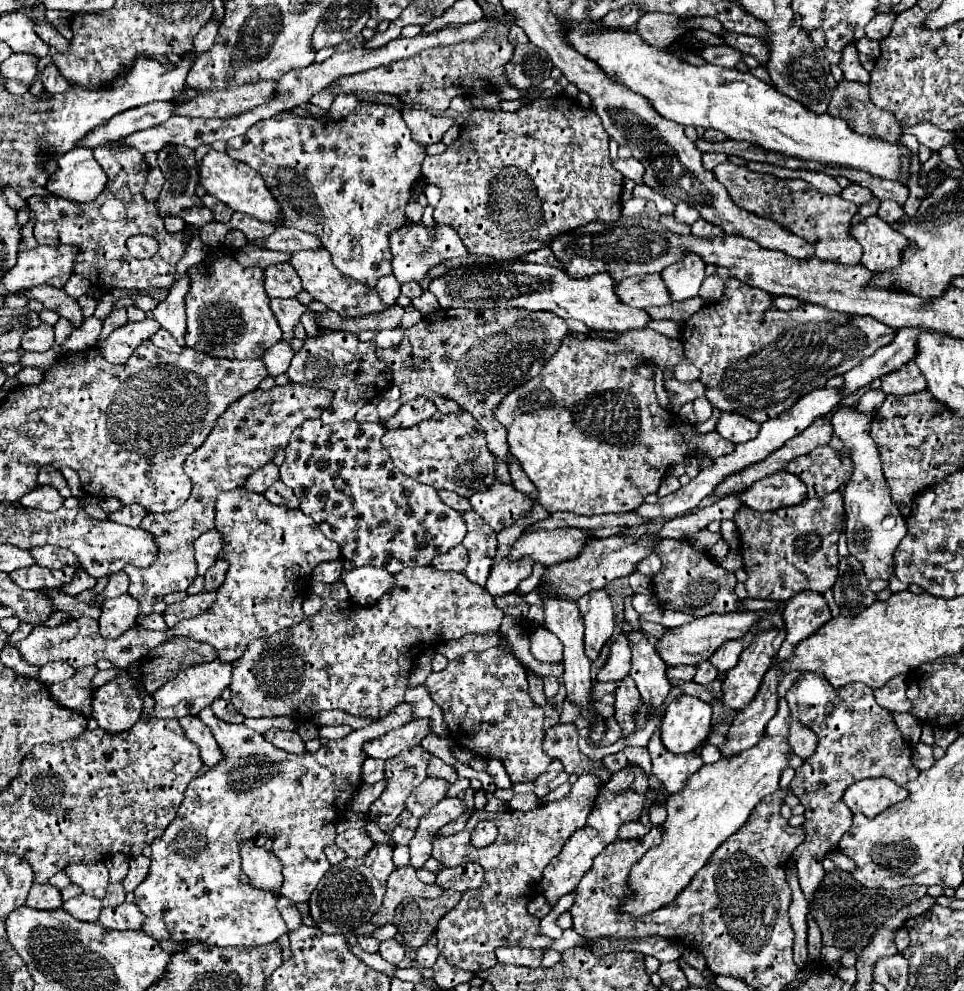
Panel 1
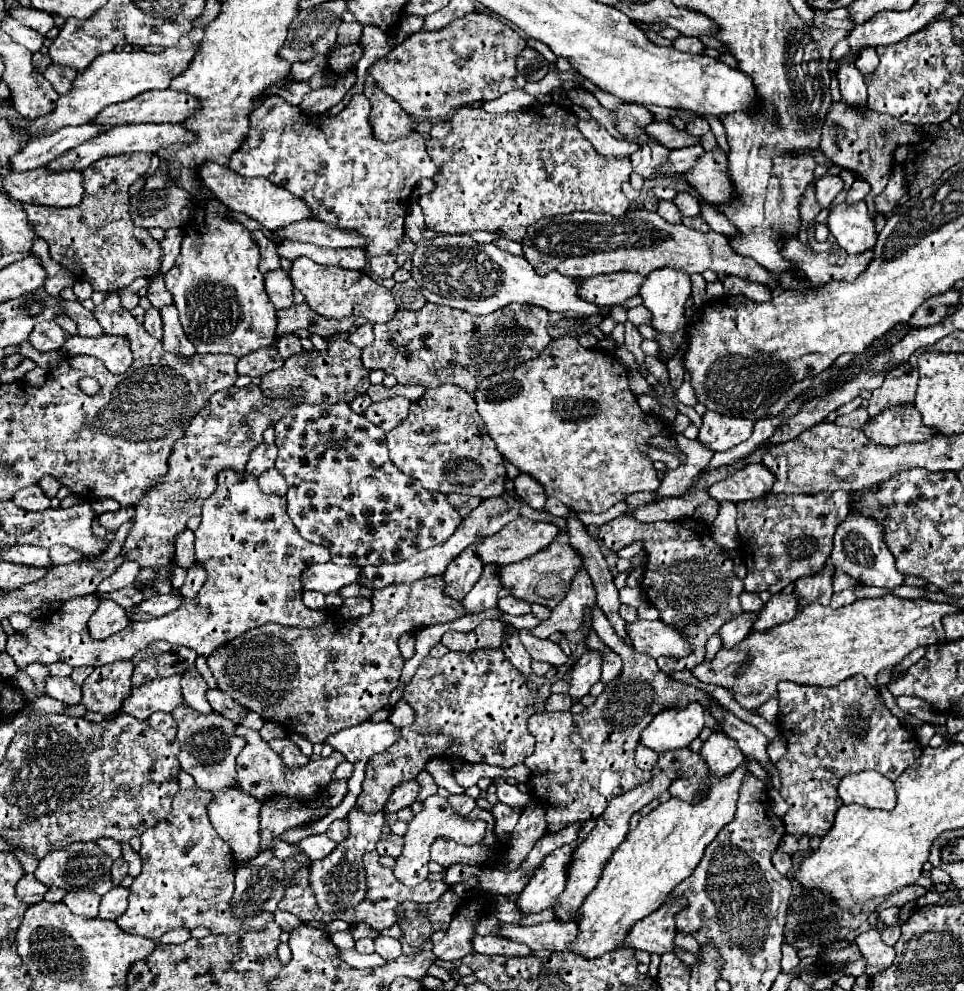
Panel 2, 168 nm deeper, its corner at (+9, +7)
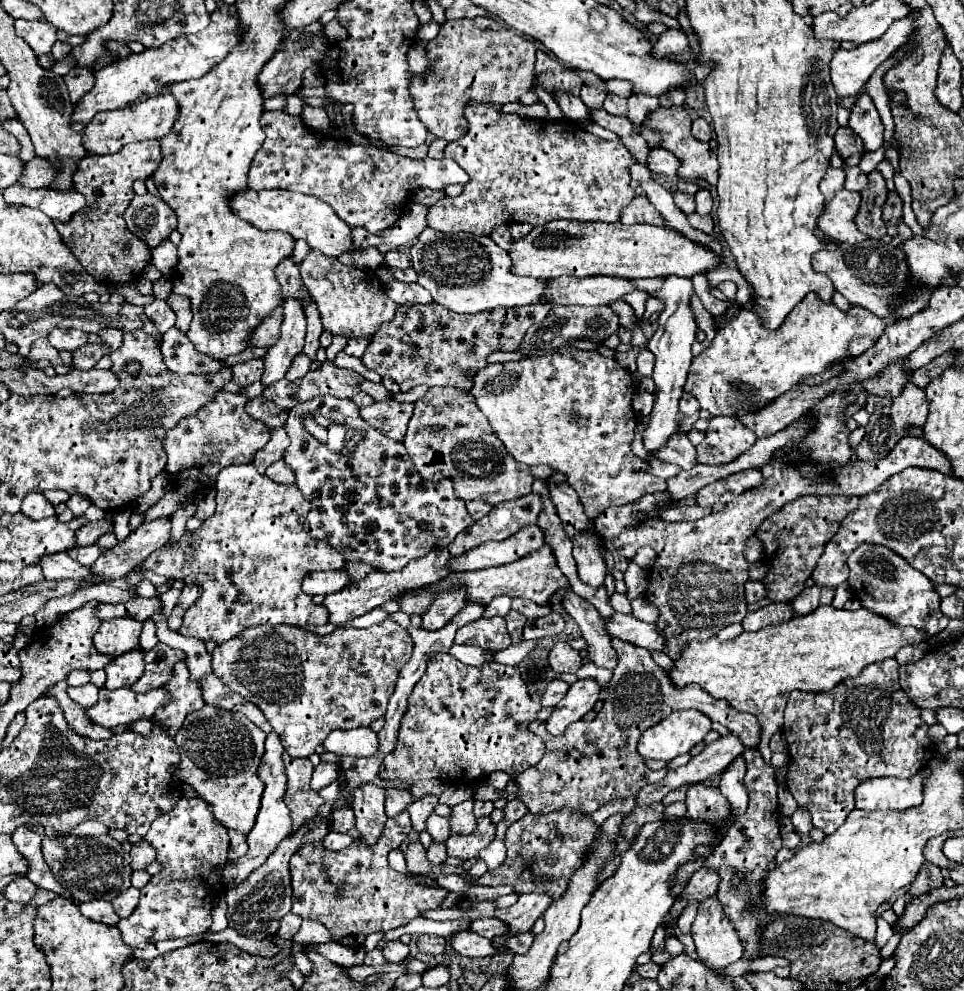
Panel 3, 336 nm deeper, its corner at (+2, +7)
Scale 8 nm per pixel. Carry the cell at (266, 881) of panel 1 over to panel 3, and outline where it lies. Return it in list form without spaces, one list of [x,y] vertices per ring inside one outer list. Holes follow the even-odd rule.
[[[204,705],[190,713],[176,735],[182,757],[176,777],[182,783],[192,785],[210,803],[214,817],[224,827],[244,835],[254,827],[264,791],[264,783],[256,775],[260,757],[264,755],[264,737],[266,733],[262,733],[242,713],[232,713],[212,705]]]

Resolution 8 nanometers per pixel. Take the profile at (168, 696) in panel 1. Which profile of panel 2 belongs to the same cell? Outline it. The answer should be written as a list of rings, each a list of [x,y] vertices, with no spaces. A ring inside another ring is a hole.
[[[183,673],[163,679],[153,679],[139,687],[133,687],[131,699],[123,703],[123,713],[129,713],[137,719],[147,719],[155,711],[171,713],[175,707],[183,703],[181,679]]]

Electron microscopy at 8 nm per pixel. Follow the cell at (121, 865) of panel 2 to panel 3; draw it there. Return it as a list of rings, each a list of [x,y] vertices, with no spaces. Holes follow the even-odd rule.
[[[140,841],[136,845],[132,845],[130,851],[132,857],[132,869],[146,869],[152,861],[156,861],[156,849],[152,845],[148,845],[146,841]]]

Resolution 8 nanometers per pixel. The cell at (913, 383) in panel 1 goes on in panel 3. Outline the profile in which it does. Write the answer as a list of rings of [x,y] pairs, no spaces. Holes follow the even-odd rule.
[[[908,383],[906,391],[902,391],[902,395],[896,401],[892,401],[890,407],[882,407],[882,409],[874,411],[874,415],[870,415],[870,421],[866,425],[866,435],[860,441],[860,445],[856,447],[856,457],[860,461],[876,461],[876,459],[886,457],[894,449],[894,445],[902,437],[906,437],[908,429],[924,427],[926,417],[928,417],[928,403],[926,403],[924,391],[918,389],[916,385]]]

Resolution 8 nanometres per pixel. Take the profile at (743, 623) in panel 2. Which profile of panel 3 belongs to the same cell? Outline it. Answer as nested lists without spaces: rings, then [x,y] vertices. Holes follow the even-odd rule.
[[[770,603],[754,613],[748,613],[746,619],[742,621],[744,631],[758,631],[768,625],[778,625],[784,621],[790,621],[794,617],[794,609],[788,607],[786,603]]]

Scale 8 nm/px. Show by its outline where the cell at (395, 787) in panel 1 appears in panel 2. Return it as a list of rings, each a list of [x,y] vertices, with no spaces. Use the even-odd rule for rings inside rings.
[[[477,649],[469,653],[453,653],[449,651],[441,659],[425,657],[419,665],[417,673],[409,681],[403,699],[415,709],[415,723],[411,727],[399,730],[399,743],[389,747],[387,751],[373,755],[367,763],[367,773],[363,781],[363,791],[357,797],[357,807],[363,813],[379,813],[383,811],[391,791],[407,781],[415,779],[417,773],[425,767],[431,757],[459,757],[467,763],[487,763],[509,769],[513,765],[525,763],[535,747],[535,737],[529,733],[527,723],[535,713],[531,691],[527,689],[525,677],[519,669],[511,665],[505,657],[503,649]]]

